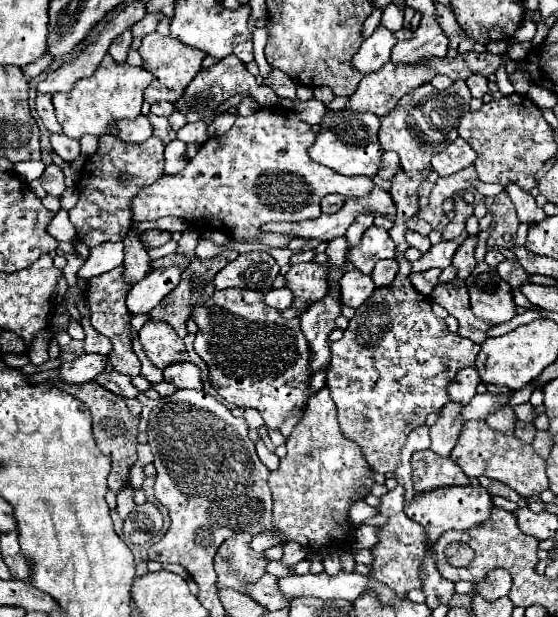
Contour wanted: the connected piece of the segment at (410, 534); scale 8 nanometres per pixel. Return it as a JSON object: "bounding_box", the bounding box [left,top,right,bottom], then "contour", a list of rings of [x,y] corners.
{"bounding_box":[369,486,429,597],"contour":[[[401,486],[387,492],[385,496],[381,496],[381,504],[377,510],[379,510],[379,514],[385,514],[389,520],[387,520],[387,524],[377,528],[379,542],[371,548],[373,562],[369,564],[369,568],[371,568],[369,578],[383,582],[399,597],[406,597],[411,589],[420,589],[423,586],[421,564],[423,564],[423,560],[425,560],[423,556],[427,554],[427,548],[429,548],[427,532],[419,524],[415,524],[413,520],[409,520],[405,516],[403,502],[405,502],[405,498],[403,498]]]}

